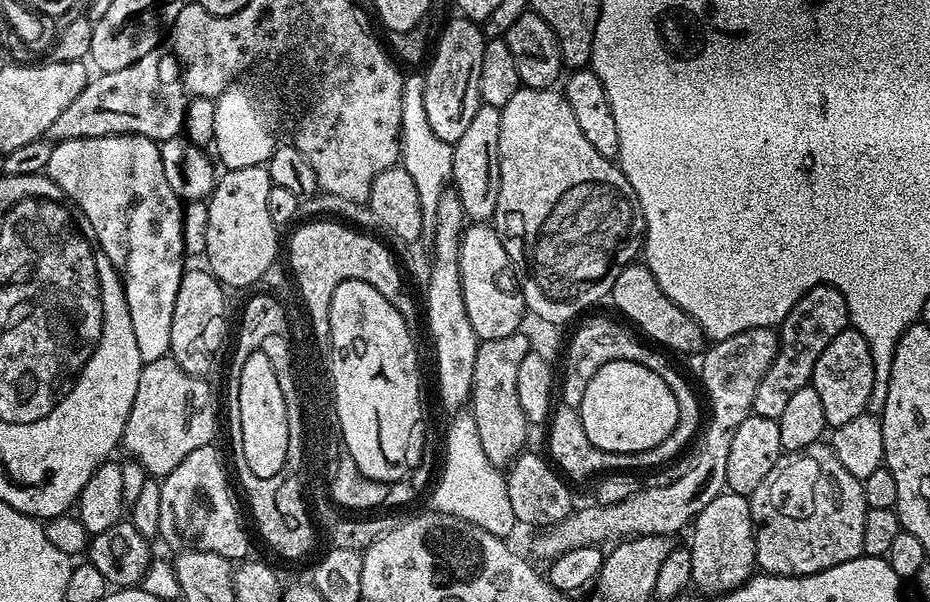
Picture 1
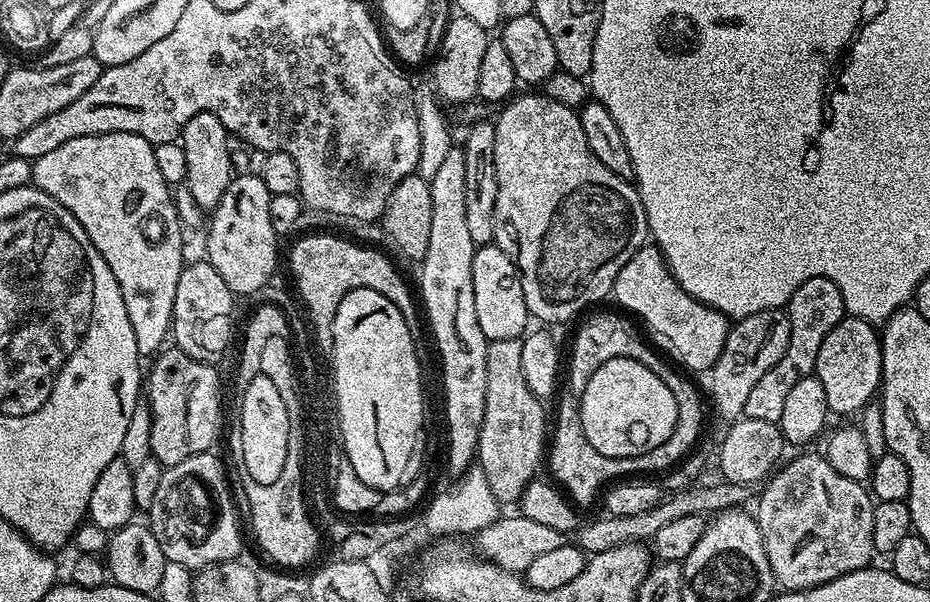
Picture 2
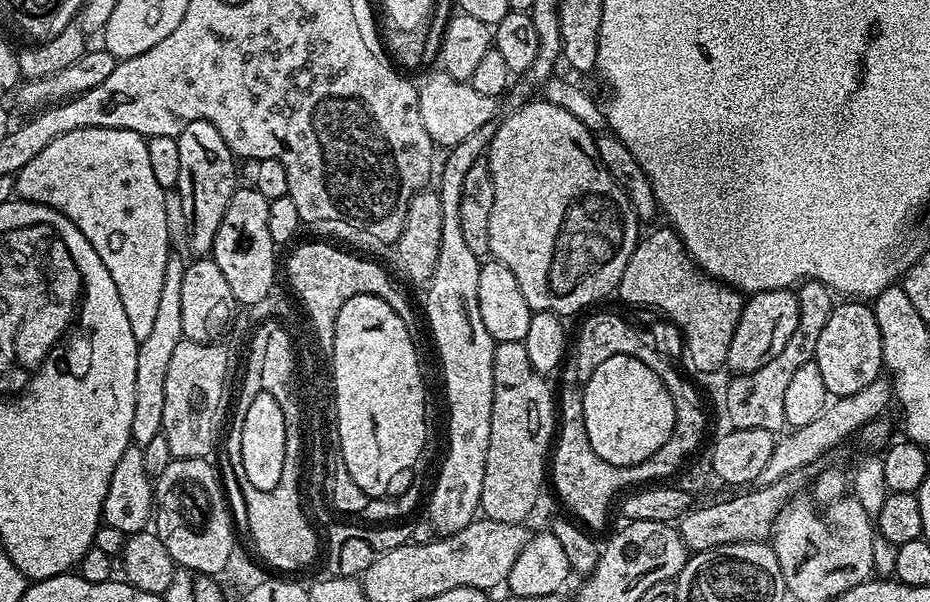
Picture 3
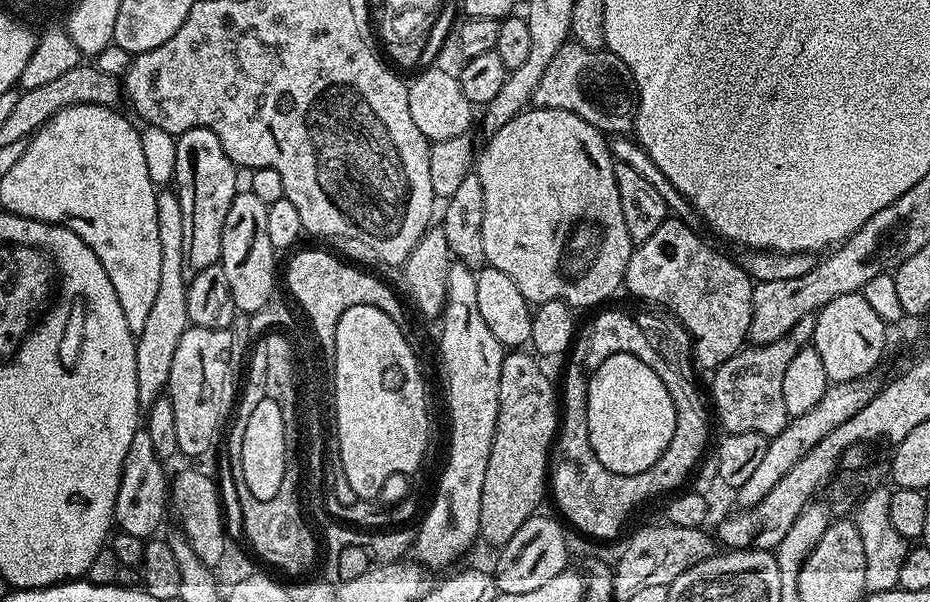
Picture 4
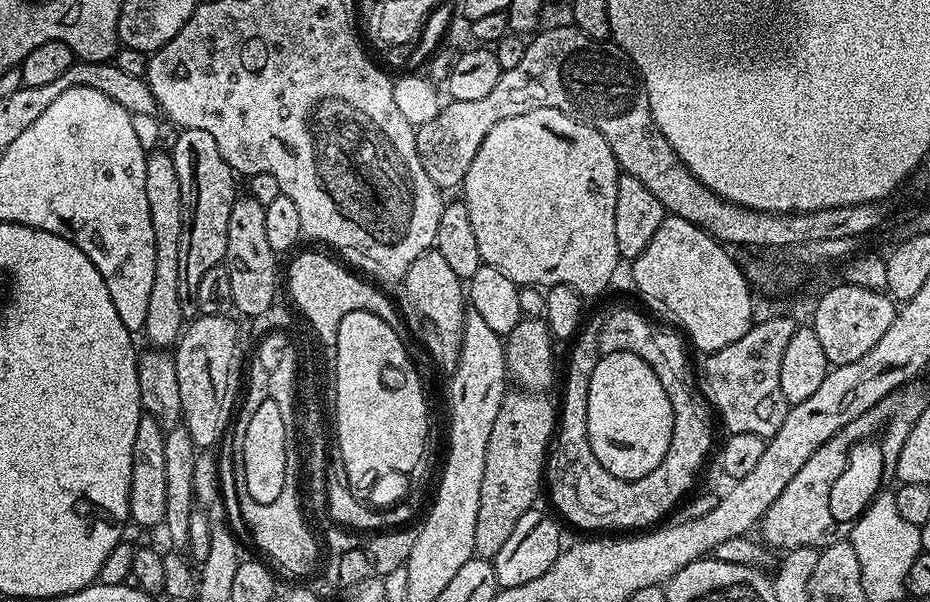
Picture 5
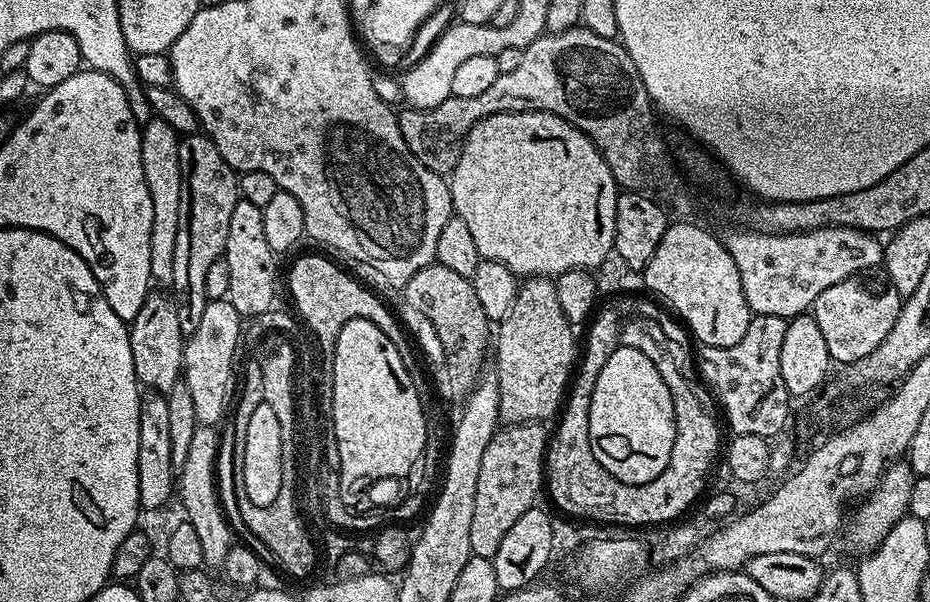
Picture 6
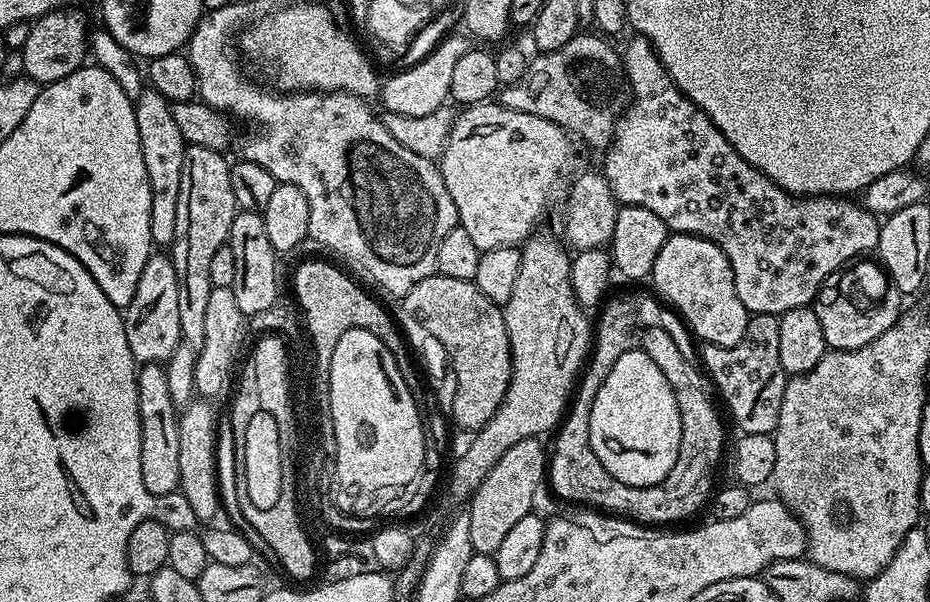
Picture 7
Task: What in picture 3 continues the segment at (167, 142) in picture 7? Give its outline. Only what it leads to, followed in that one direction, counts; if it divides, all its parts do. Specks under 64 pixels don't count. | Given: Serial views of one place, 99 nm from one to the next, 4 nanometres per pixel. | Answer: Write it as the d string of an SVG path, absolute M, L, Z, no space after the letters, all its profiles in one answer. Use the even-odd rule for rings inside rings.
M172 254L166 262L166 278L162 282L162 302L158 302L158 318L154 318L150 335L139 340L134 366L134 418L130 421L132 444L143 446L163 433L162 410L166 406L166 369L178 342L184 339L182 330L182 274L185 257Z

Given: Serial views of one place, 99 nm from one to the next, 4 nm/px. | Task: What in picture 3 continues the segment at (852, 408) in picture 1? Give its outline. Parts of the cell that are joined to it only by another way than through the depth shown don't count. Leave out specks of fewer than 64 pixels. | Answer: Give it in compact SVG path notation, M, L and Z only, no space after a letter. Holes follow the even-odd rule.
M864 302L837 303L833 307L830 319L826 322L822 334L818 334L818 346L814 362L822 373L822 382L829 397L846 394L858 394L865 386L870 386L882 375L884 351L882 334L875 311Z

